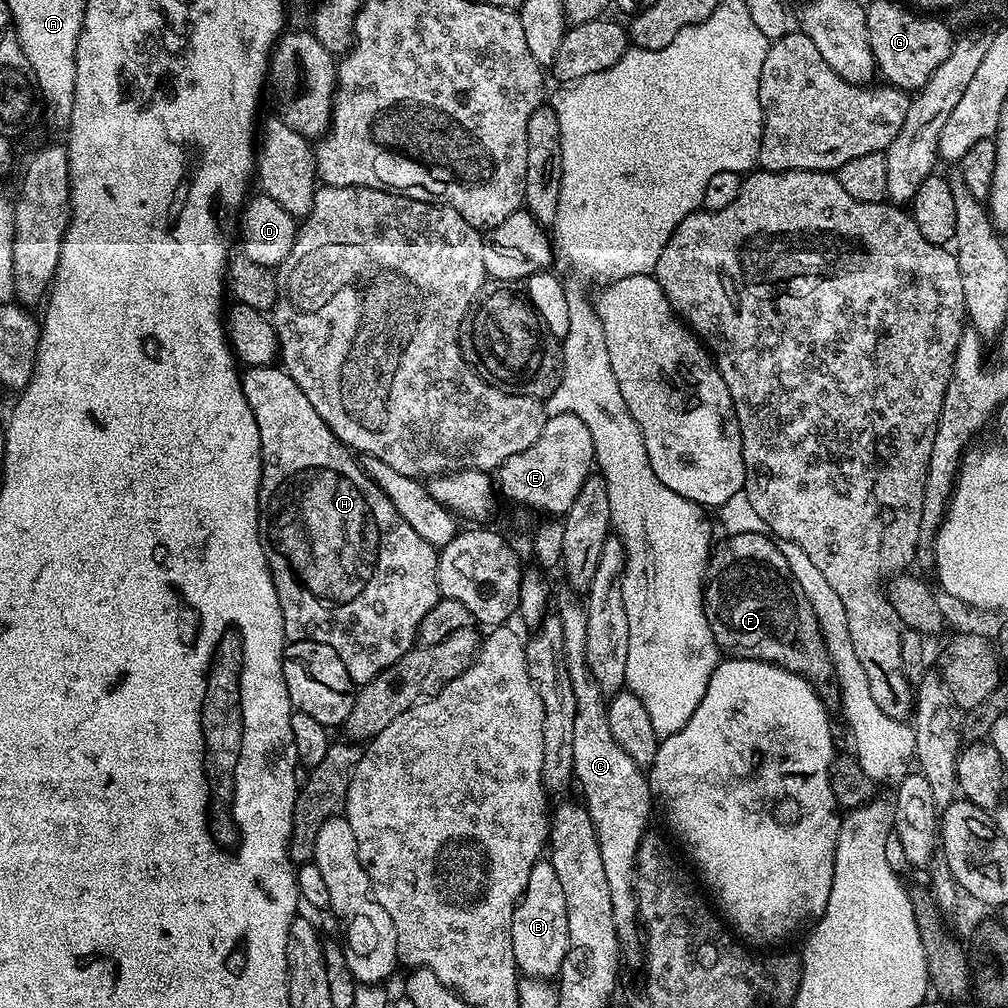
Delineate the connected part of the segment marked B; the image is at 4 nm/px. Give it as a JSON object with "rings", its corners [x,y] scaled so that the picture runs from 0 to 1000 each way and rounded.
{"rings":[[[537,852],[530,863],[526,863],[526,875],[522,875],[520,888],[512,894],[508,912],[508,938],[512,959],[521,969],[539,973],[555,969],[563,941],[563,916],[558,875],[554,875],[554,863],[550,863],[547,852]]]}

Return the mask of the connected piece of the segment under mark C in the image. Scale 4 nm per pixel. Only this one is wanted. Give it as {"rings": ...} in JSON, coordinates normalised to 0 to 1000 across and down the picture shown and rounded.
{"rings":[[[560,585],[560,588],[556,591],[556,604],[554,604],[554,610],[558,617],[558,637],[560,638],[560,660],[562,665],[565,669],[565,681],[569,681],[569,700],[571,701],[571,707],[569,708],[569,760],[567,761],[569,767],[570,777],[575,777],[575,784],[579,788],[577,796],[582,802],[587,814],[589,815],[589,821],[593,827],[593,837],[597,843],[597,859],[601,862],[601,875],[605,875],[605,895],[609,895],[609,915],[611,916],[611,922],[614,923],[616,930],[623,931],[630,923],[633,923],[633,890],[631,887],[631,852],[633,851],[633,843],[635,842],[635,833],[644,824],[643,813],[647,810],[647,798],[649,799],[649,787],[645,781],[645,774],[642,769],[637,767],[636,759],[629,756],[627,752],[615,740],[613,736],[609,736],[609,728],[605,728],[605,716],[603,715],[603,700],[601,697],[601,690],[593,681],[593,677],[589,677],[589,669],[585,669],[585,661],[581,657],[581,609],[579,608],[580,600],[575,599],[571,595],[572,592],[568,590],[566,586]]]}

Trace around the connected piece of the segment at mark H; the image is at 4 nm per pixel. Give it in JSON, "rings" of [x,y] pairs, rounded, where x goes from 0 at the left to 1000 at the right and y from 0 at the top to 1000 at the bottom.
{"rings":[[[267,363],[265,365],[246,365],[241,370],[238,378],[238,386],[244,391],[244,399],[248,403],[248,407],[252,411],[252,419],[256,421],[256,435],[258,436],[258,537],[262,543],[264,550],[264,558],[266,563],[270,567],[270,576],[274,582],[274,588],[278,594],[280,601],[280,609],[282,610],[282,634],[283,636],[311,635],[315,638],[322,638],[323,641],[330,642],[334,646],[336,653],[342,658],[343,665],[349,674],[350,680],[360,681],[366,675],[372,673],[376,667],[382,667],[384,663],[388,663],[391,657],[395,657],[395,653],[399,653],[414,638],[413,626],[419,617],[419,613],[423,613],[423,609],[427,609],[427,605],[436,597],[438,592],[437,590],[437,582],[435,581],[435,569],[433,568],[433,554],[435,546],[431,542],[427,542],[427,538],[423,538],[423,534],[418,534],[412,526],[407,522],[407,518],[403,518],[395,510],[395,506],[391,506],[391,502],[387,498],[387,494],[383,494],[383,490],[366,474],[356,459],[353,460],[350,449],[342,444],[340,440],[334,437],[330,429],[323,423],[323,419],[315,411],[315,407],[312,407],[312,403],[308,403],[308,397],[304,395],[304,391],[300,391],[300,387],[296,387],[296,379],[292,379],[292,375],[288,375],[288,371],[283,369],[281,364]]]}

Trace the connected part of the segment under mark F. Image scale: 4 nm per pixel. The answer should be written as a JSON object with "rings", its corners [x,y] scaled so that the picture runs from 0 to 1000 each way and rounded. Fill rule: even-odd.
{"rings":[[[757,527],[719,531],[714,541],[705,545],[698,568],[698,608],[708,629],[708,637],[715,648],[736,655],[761,655],[783,667],[810,673],[819,663],[817,636],[810,618],[810,610],[796,583],[785,571],[771,537]],[[774,623],[791,623],[790,632],[783,639],[774,639]]]}

